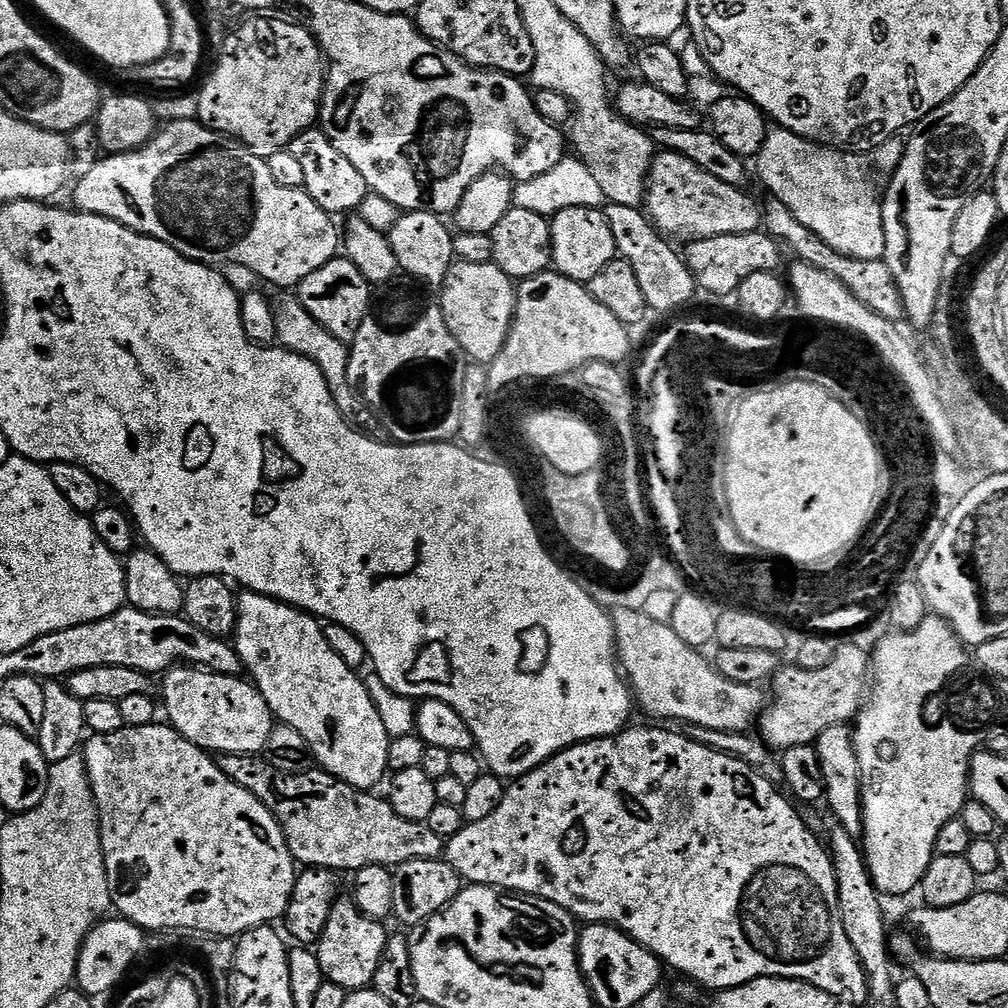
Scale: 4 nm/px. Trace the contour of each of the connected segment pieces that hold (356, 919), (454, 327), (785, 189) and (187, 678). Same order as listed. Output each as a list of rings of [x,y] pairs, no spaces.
[[[351,898],[337,900],[330,910],[326,930],[314,948],[324,971],[324,979],[349,990],[369,987],[389,938],[389,933],[384,932],[384,927],[381,921],[371,920],[366,914],[362,914],[355,900]]]
[[[456,262],[448,271],[442,285],[444,293],[438,297],[440,309],[444,312],[450,334],[460,343],[465,357],[480,365],[489,365],[502,350],[512,319],[516,313],[517,285],[498,265]]]
[[[769,127],[768,137],[762,150],[754,157],[756,172],[768,187],[767,195],[778,199],[806,230],[814,230],[826,246],[834,246],[838,254],[863,260],[882,260],[886,250],[886,230],[882,226],[882,192],[872,181],[869,157],[864,154],[845,154],[832,146],[804,139],[789,128]]]
[[[195,666],[170,668],[163,673],[162,680],[162,708],[168,711],[167,723],[194,742],[197,748],[203,748],[209,754],[233,752],[251,756],[263,753],[274,717],[255,684],[240,676],[207,672],[205,668]]]

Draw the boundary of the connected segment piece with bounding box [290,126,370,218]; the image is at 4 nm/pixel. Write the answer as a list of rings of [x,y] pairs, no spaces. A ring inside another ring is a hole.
[[[313,126],[308,131],[298,134],[290,145],[290,150],[294,158],[298,158],[298,163],[302,165],[306,182],[303,189],[308,193],[314,202],[323,212],[339,218],[343,212],[347,214],[355,213],[363,205],[363,200],[370,193],[366,178],[358,174],[358,169],[343,154],[338,154],[338,150],[330,142],[330,138],[319,127]]]

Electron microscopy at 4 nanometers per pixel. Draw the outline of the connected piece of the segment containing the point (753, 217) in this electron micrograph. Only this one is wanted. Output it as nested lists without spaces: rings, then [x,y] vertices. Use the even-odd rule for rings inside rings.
[[[661,151],[648,175],[646,212],[665,237],[681,236],[684,242],[755,232],[762,224],[762,208],[734,185],[714,178],[690,158],[672,151]]]

